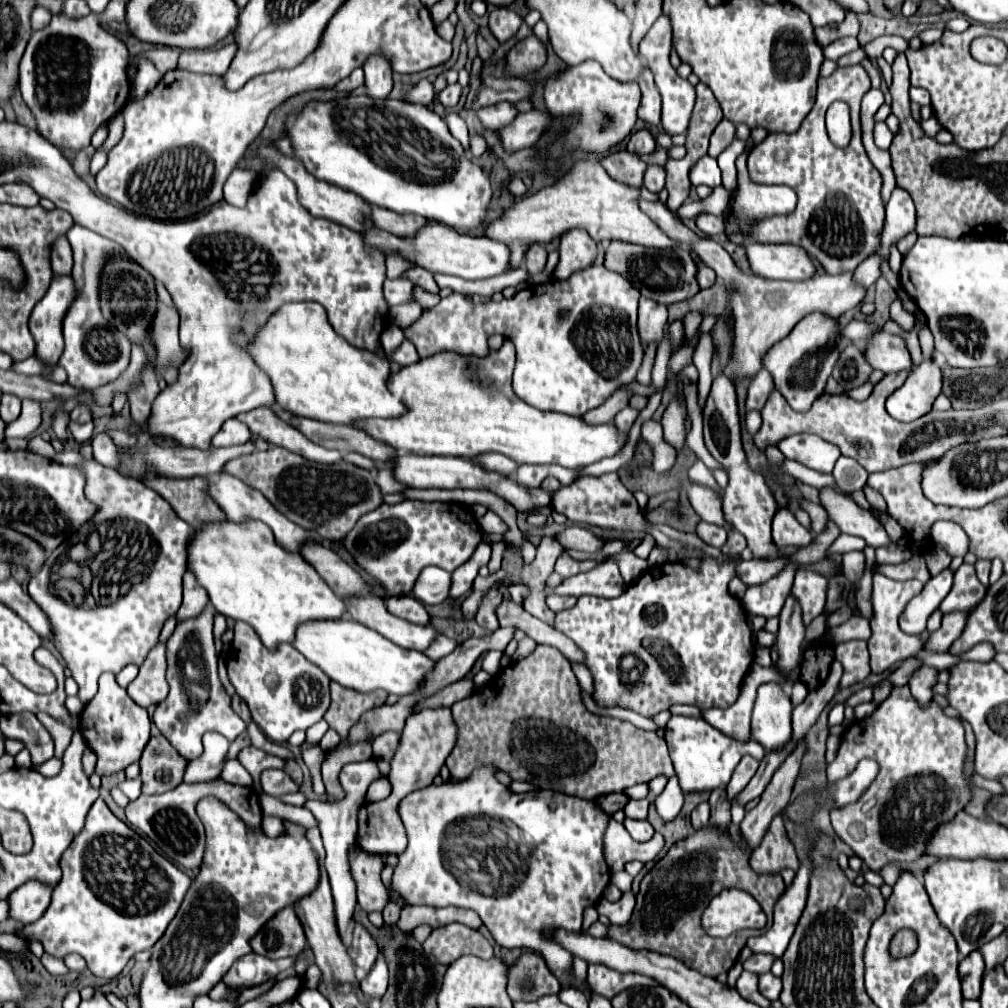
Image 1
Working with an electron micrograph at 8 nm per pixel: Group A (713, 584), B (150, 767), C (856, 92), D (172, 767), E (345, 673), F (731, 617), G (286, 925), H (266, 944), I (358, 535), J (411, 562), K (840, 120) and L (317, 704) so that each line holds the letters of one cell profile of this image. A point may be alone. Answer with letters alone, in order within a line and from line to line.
A F
B D
C
E
G H
I J
K
L

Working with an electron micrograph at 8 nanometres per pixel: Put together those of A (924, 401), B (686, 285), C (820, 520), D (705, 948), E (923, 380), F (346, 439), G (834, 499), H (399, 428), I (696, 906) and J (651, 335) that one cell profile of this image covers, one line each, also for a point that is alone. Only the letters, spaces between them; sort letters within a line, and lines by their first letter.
A E
B
C
D I
F
G
H
J

